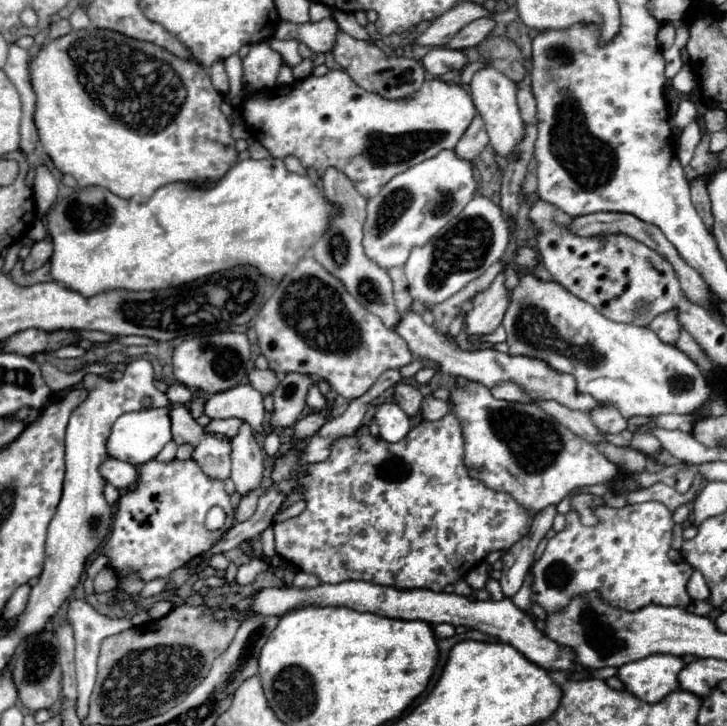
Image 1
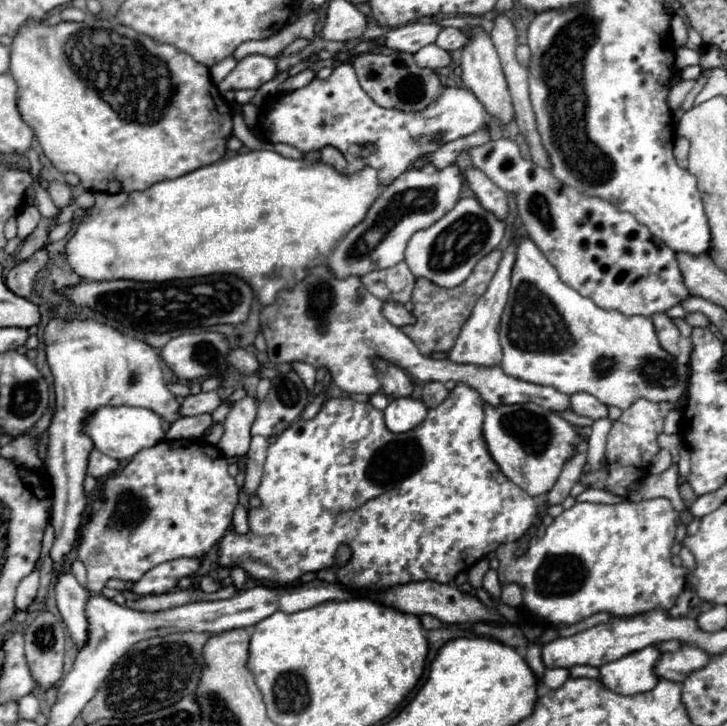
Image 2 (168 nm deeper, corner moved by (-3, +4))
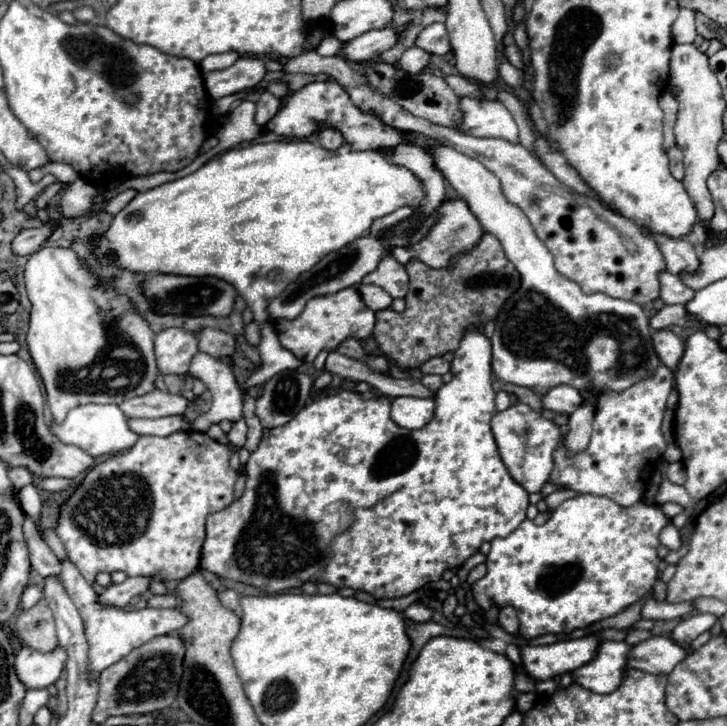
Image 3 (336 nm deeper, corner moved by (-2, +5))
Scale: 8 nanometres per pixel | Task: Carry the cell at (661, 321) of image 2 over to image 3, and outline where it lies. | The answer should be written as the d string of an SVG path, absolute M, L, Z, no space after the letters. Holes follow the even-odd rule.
M656 330L656 332L652 332L652 342L654 342L654 350L660 356L662 364L676 370L682 354L684 354L682 340L672 330Z

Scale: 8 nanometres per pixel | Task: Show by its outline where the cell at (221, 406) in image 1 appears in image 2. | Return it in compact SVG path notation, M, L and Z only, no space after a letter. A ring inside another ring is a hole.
M215 391L211 393L199 393L199 395L189 395L179 407L179 415L201 415L201 413L213 413L219 407L221 399Z

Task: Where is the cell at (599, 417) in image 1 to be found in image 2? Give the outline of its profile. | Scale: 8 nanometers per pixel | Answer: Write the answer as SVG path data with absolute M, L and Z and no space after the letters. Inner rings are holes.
M573 393L569 397L569 403L573 407L573 413L577 413L577 415L585 415L591 419L607 417L607 407L589 393Z

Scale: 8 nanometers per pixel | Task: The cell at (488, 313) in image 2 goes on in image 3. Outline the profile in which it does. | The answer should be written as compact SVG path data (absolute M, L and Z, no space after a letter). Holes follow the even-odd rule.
M472 324L466 328L466 332L460 340L460 346L454 352L452 374L454 374L454 378L436 392L434 418L422 430L406 430L406 428L396 426L390 420L390 400L388 398L380 396L376 400L374 398L360 400L356 392L348 392L348 390L332 394L332 396L322 396L320 400L302 408L288 424L272 428L270 434L264 436L262 442L258 444L258 448L250 454L250 460L246 464L246 470L248 470L246 490L244 490L242 498L232 502L228 508L208 516L206 542L202 548L200 566L222 576L222 578L228 578L228 580L232 578L232 580L238 580L244 584L252 584L264 592L270 592L270 594L300 586L308 580L310 582L322 580L322 582L328 582L336 588L348 586L354 590L364 590L364 592L372 594L374 598L398 598L416 592L430 582L438 582L446 570L454 570L454 568L462 566L470 556L474 556L480 550L482 542L488 542L488 540L494 540L500 536L508 536L510 532L514 532L526 520L526 510L528 510L530 502L528 502L528 492L518 482L512 480L506 466L502 464L498 450L496 450L494 436L490 432L490 420L496 414L494 388L492 388L492 342L480 330L480 326ZM310 528L329 528L332 533L332 548L314 548L316 536L310 534Z

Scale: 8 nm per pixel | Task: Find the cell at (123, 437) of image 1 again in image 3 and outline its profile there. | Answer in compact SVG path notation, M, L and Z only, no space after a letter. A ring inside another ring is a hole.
M84 404L68 412L68 418L62 424L52 424L50 428L64 444L74 444L86 450L92 456L112 456L124 452L136 444L140 436L128 428L128 416L120 412L118 404Z

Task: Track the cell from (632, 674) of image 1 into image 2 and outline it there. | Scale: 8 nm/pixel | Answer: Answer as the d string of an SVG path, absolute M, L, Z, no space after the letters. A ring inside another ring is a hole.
M645 647L617 661L605 663L599 667L599 681L613 693L621 695L653 689L659 681L659 677L653 677L653 661L657 661L659 655L661 653L655 647Z

